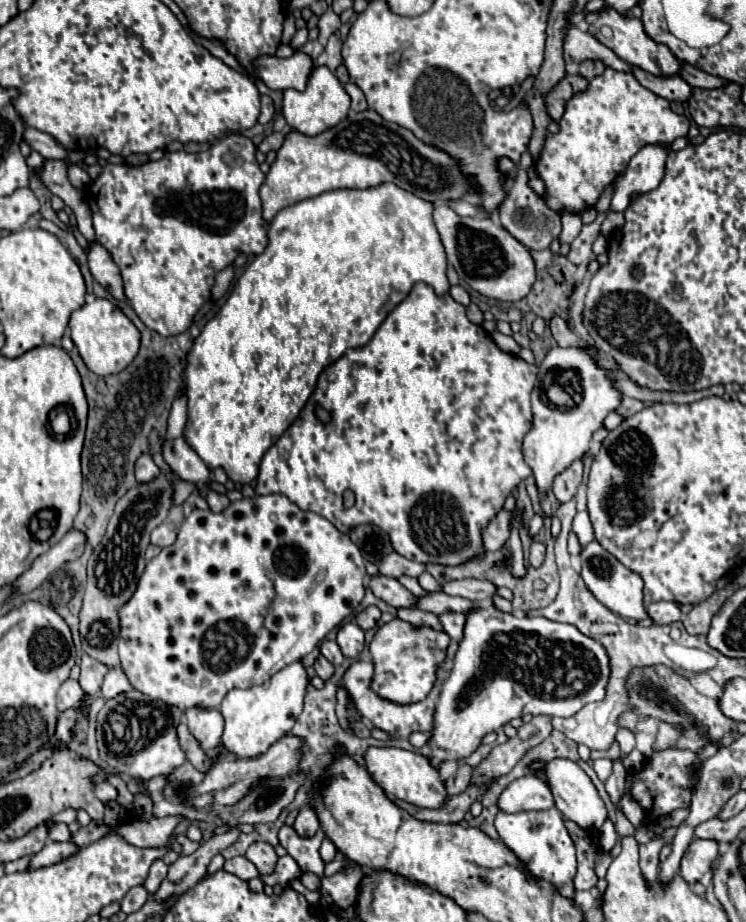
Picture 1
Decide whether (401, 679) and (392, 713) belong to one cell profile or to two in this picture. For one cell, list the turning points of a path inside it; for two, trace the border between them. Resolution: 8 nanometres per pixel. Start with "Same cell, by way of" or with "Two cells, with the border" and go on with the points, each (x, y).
Two cells, with the border (372, 682), (372, 691), (375, 691), (376, 695), (381, 696), (381, 698), (390, 700), (392, 703), (410, 704), (420, 702), (425, 698)

